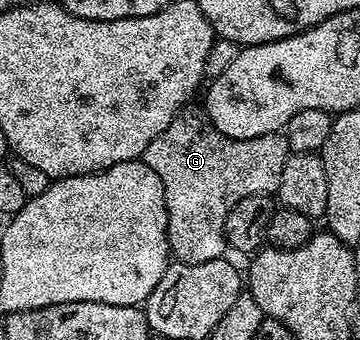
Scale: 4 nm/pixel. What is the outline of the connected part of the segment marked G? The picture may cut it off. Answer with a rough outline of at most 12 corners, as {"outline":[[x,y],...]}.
{"outline":[[188,105],[145,148],[177,262],[224,257],[227,210],[274,195],[281,132],[237,140]]}

